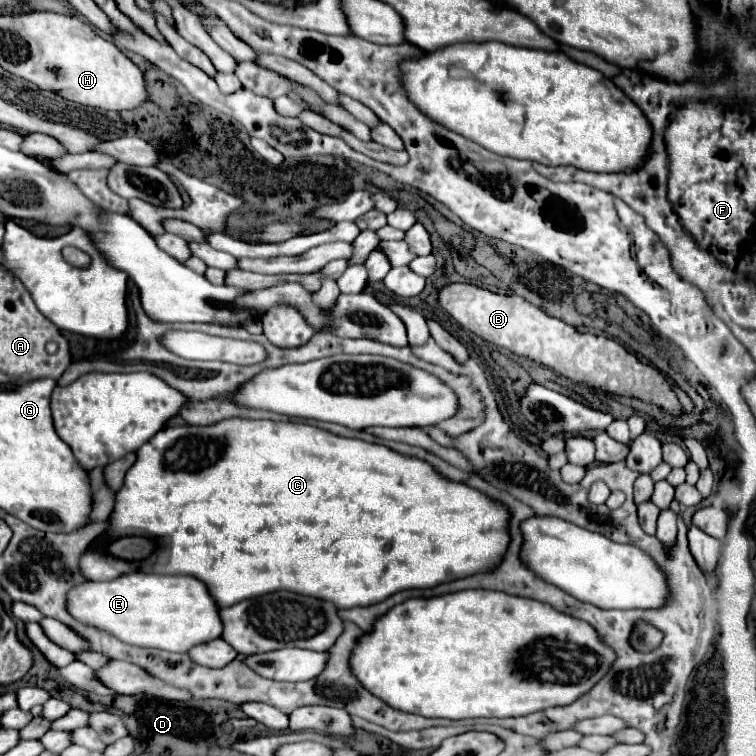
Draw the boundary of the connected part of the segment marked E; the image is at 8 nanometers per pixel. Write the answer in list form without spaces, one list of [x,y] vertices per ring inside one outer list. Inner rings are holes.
[[[124,574],[108,582],[84,582],[68,592],[68,612],[84,626],[96,626],[122,642],[140,648],[188,652],[192,646],[222,634],[218,606],[208,588],[192,576]]]

